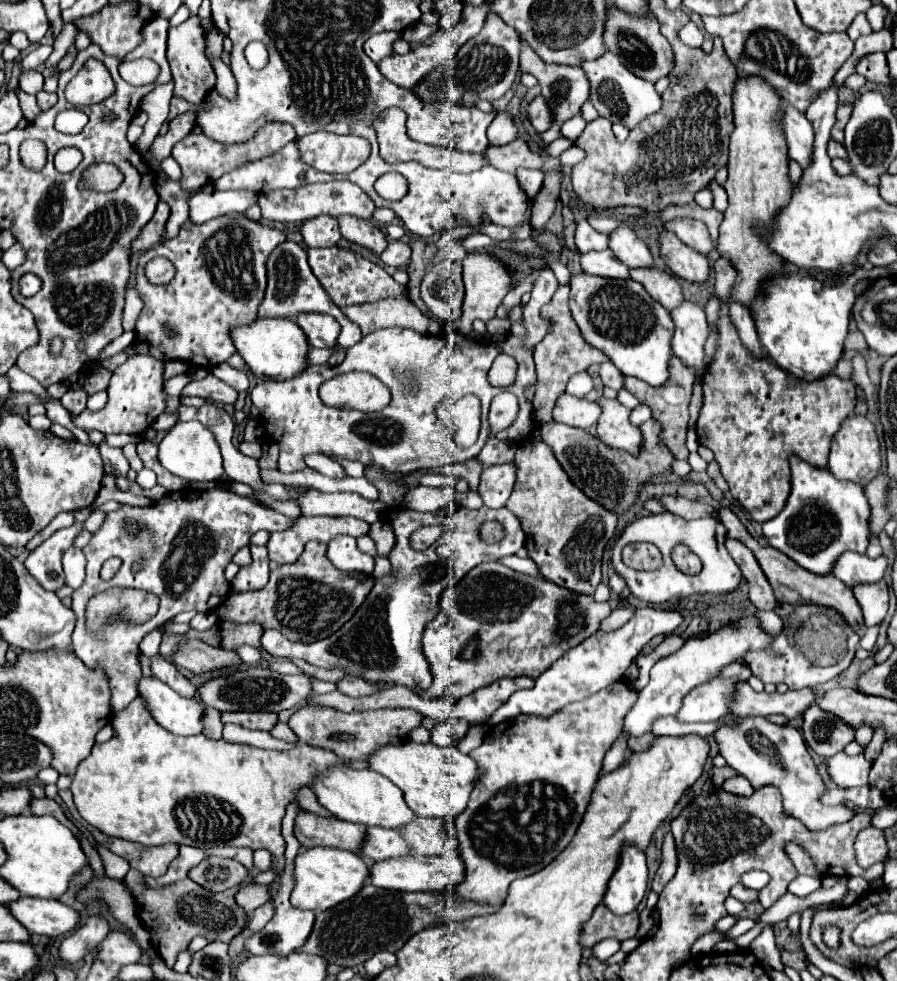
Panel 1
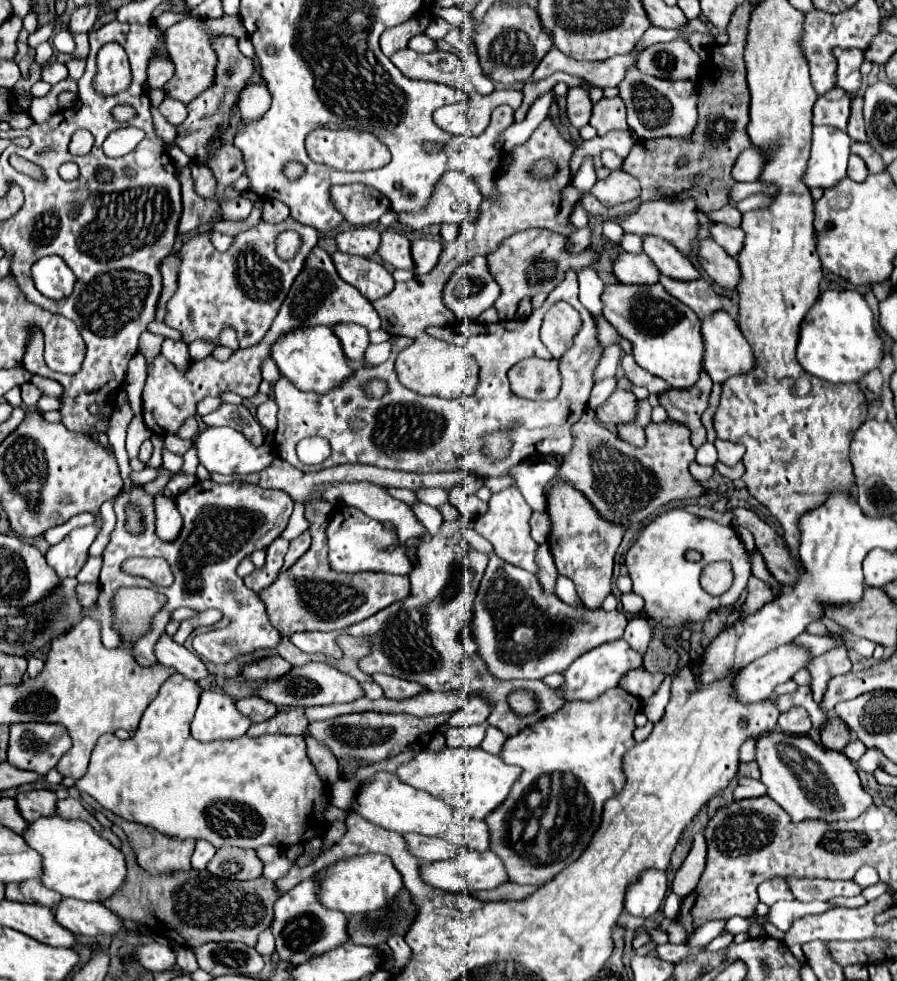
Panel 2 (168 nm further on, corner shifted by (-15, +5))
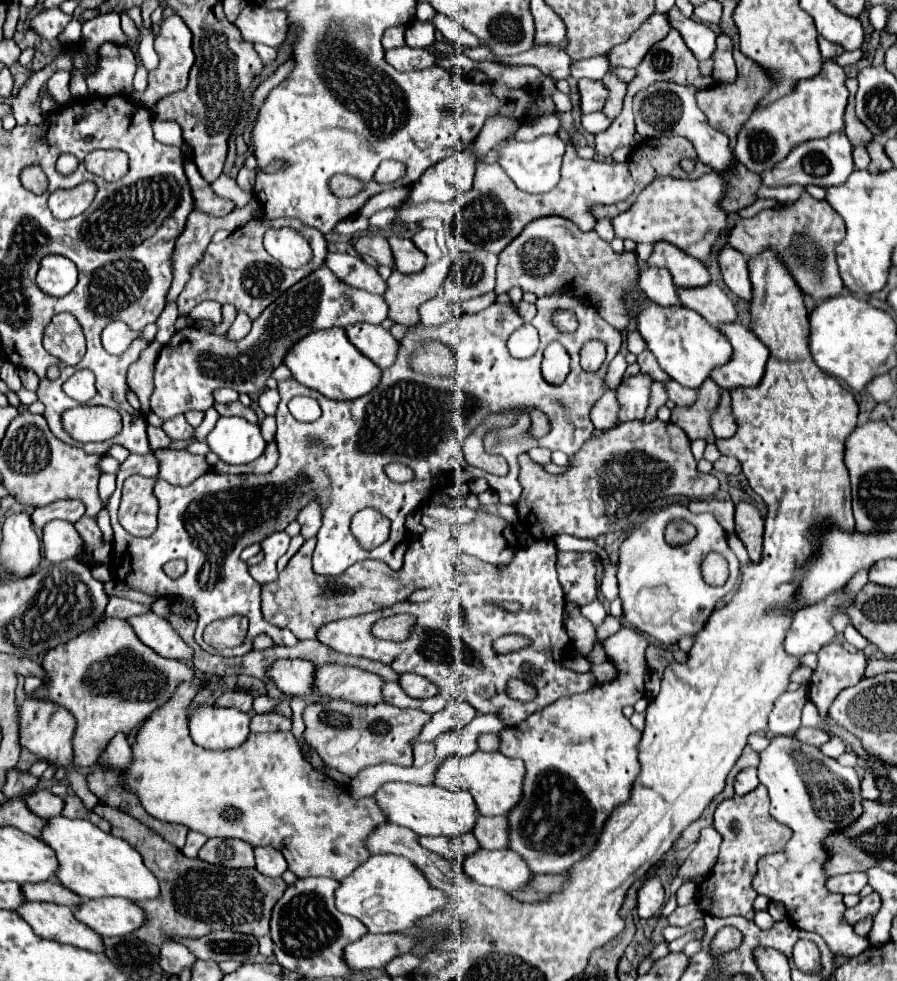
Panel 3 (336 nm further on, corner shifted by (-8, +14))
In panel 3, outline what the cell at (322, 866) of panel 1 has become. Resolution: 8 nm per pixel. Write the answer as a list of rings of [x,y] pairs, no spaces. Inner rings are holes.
[[[371,856],[361,868],[357,868],[357,872],[341,882],[341,888],[335,892],[335,904],[343,914],[361,920],[371,934],[407,930],[417,920],[427,918],[449,904],[449,898],[439,888],[433,888],[421,874],[423,872],[403,856]]]

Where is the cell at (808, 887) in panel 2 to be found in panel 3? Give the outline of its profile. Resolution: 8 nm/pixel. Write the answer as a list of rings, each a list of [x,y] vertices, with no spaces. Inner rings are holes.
[[[853,872],[853,874],[839,874],[829,880],[831,892],[841,894],[859,894],[867,886],[867,874],[865,872]]]

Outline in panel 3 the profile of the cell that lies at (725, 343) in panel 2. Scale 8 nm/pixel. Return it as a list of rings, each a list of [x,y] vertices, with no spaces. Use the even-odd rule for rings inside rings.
[[[739,322],[719,326],[719,330],[729,336],[733,346],[733,360],[725,364],[725,368],[717,368],[711,378],[727,392],[739,388],[755,388],[765,374],[769,348]]]

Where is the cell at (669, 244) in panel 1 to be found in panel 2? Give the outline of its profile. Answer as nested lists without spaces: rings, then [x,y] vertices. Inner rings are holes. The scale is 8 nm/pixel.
[[[702,239],[698,243],[698,263],[712,281],[720,287],[734,289],[740,277],[738,261],[730,257],[714,239]]]

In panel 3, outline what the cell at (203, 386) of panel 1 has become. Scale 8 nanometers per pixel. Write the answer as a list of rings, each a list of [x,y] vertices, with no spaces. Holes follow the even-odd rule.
[[[319,268],[317,272],[309,274],[305,280],[289,288],[285,296],[279,296],[273,304],[269,304],[257,320],[253,320],[251,332],[243,340],[227,340],[225,334],[215,334],[207,328],[197,328],[197,326],[187,326],[179,332],[173,334],[173,338],[165,344],[159,352],[159,358],[154,368],[154,391],[151,396],[151,410],[161,418],[169,420],[177,414],[189,412],[189,410],[207,410],[213,406],[213,392],[219,388],[233,388],[243,394],[259,394],[267,390],[265,380],[271,376],[271,372],[283,364],[283,358],[287,352],[307,334],[317,332],[317,330],[327,330],[327,328],[347,328],[351,324],[359,322],[369,322],[369,324],[381,324],[387,318],[387,304],[383,296],[369,294],[365,290],[357,288],[347,288],[329,272],[329,268]]]

